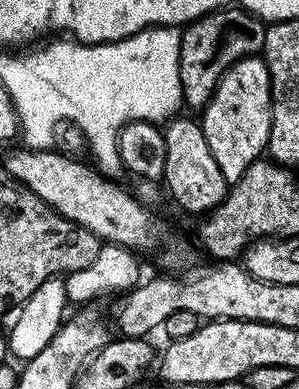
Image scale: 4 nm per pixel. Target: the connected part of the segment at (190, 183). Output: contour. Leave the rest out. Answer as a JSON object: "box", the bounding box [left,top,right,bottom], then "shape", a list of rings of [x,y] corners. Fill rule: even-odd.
{"box":[162,117,229,217],"shape":[[[175,117],[166,124],[165,137],[165,173],[162,182],[167,183],[175,203],[183,211],[196,217],[206,216],[223,203],[229,194],[229,185],[225,177],[221,177],[221,169],[217,161],[213,161],[213,153],[209,153],[209,141],[205,141],[205,133],[198,122],[184,117]]]}

